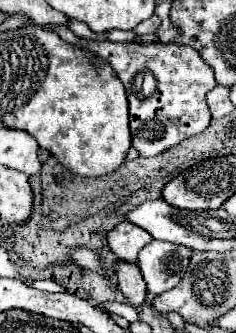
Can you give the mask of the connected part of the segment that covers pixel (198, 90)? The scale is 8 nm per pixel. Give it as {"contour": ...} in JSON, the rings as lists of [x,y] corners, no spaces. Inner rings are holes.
{"contour":[[[45,27],[51,29],[55,33],[59,33],[59,37],[63,37],[63,41],[77,45],[85,51],[93,51],[95,55],[99,55],[101,59],[109,61],[111,69],[115,71],[115,75],[119,77],[119,81],[125,85],[127,91],[127,99],[129,99],[129,115],[131,115],[131,137],[133,137],[133,147],[139,151],[139,155],[143,157],[153,157],[159,155],[161,151],[181,143],[187,137],[193,137],[197,133],[201,133],[209,121],[211,121],[211,113],[209,107],[205,103],[205,95],[217,87],[213,69],[203,61],[203,57],[187,47],[187,45],[177,45],[177,43],[111,43],[111,41],[91,41],[91,39],[81,39],[77,37],[69,27]],[[147,71],[155,77],[155,87],[157,89],[147,89]]]}

